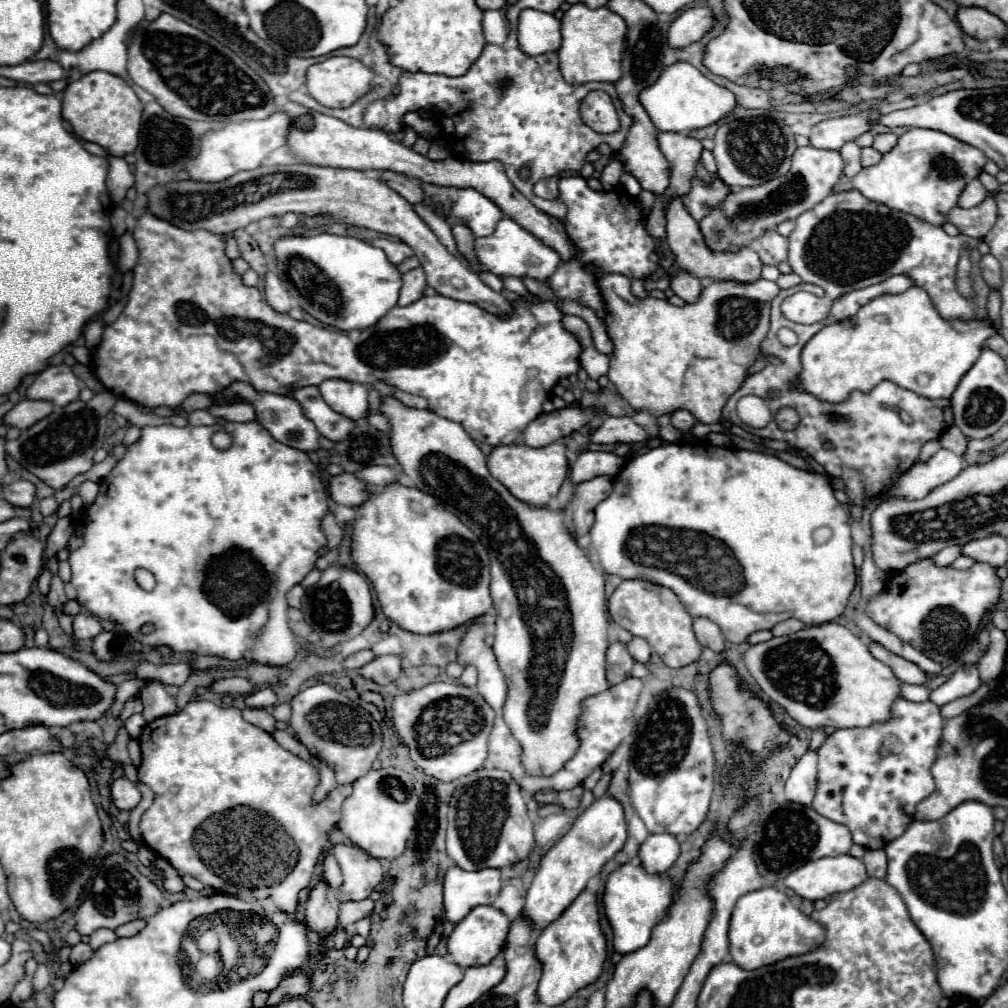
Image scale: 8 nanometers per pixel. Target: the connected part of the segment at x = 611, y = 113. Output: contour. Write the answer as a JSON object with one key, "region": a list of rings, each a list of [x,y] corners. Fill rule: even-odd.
{"region":[[[593,90],[581,100],[581,118],[599,134],[613,134],[621,128],[609,94],[601,90]]]}

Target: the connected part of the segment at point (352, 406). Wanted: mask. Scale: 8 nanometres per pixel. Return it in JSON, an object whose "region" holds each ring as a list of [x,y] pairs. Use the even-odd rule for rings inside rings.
{"region":[[[325,380],[319,384],[319,392],[335,412],[347,416],[353,422],[365,420],[371,414],[367,388],[363,384],[345,380]]]}

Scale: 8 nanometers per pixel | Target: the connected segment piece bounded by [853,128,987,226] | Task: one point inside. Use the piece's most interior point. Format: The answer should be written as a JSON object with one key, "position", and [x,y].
{"position":[924,174]}

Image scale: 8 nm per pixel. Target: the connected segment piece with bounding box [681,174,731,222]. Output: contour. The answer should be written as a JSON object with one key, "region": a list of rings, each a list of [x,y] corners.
{"region":[[[711,174],[709,182],[695,176],[691,180],[689,194],[681,196],[681,202],[689,210],[689,214],[697,222],[701,222],[701,218],[705,218],[713,208],[719,208],[729,194],[731,188],[717,174]]]}

